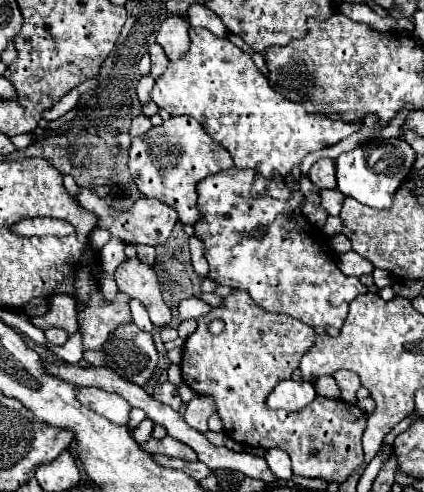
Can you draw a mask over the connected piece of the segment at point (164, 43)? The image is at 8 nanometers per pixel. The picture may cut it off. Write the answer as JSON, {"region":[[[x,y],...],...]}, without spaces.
{"region":[[[168,16],[162,22],[158,36],[156,36],[156,42],[164,48],[170,62],[176,62],[178,58],[182,58],[182,54],[186,54],[186,48],[190,48],[189,28],[188,20],[178,18],[178,16]]]}

